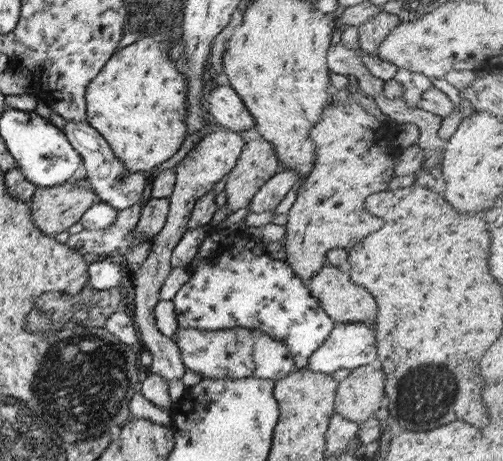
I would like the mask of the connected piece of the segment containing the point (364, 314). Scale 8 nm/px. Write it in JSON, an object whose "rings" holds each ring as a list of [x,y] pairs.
{"rings":[[[327,263],[323,264],[323,267],[313,277],[309,278],[307,287],[310,294],[320,303],[323,311],[333,320],[334,324],[370,323],[370,320],[374,320],[374,316],[376,316],[376,306],[374,306],[372,296],[364,288],[358,288],[351,281],[349,273],[344,272],[340,267]]]}

